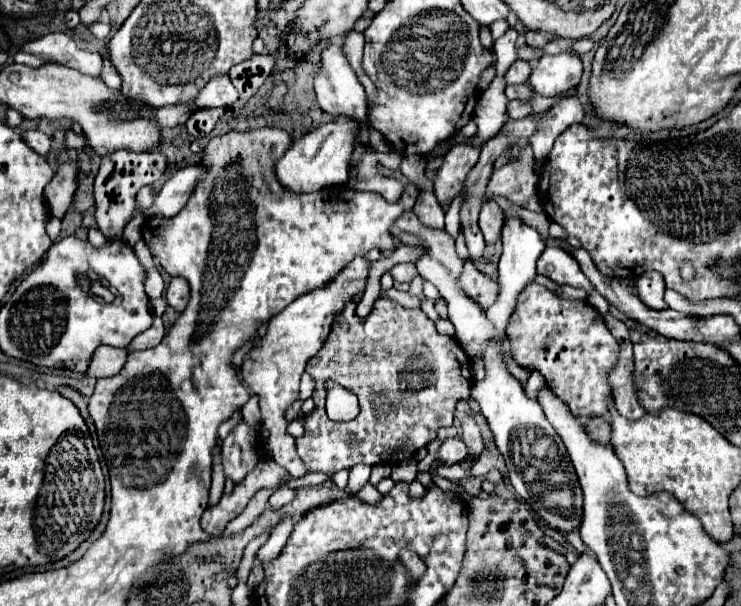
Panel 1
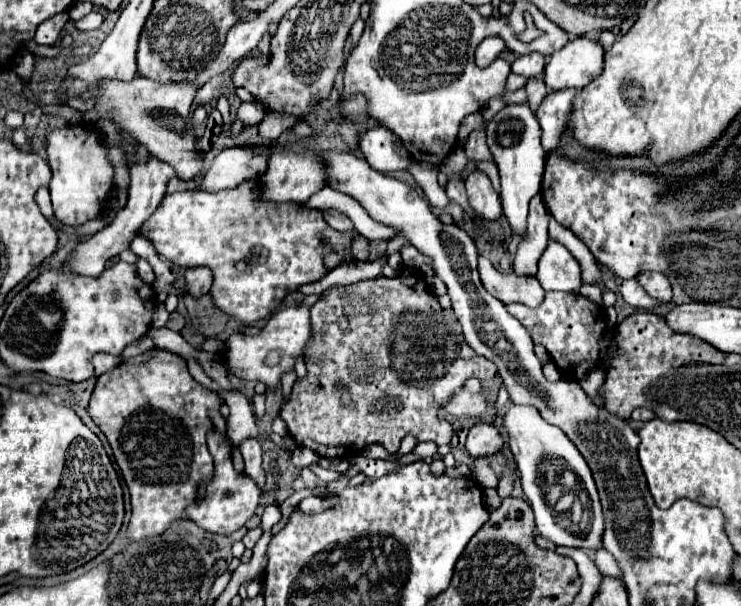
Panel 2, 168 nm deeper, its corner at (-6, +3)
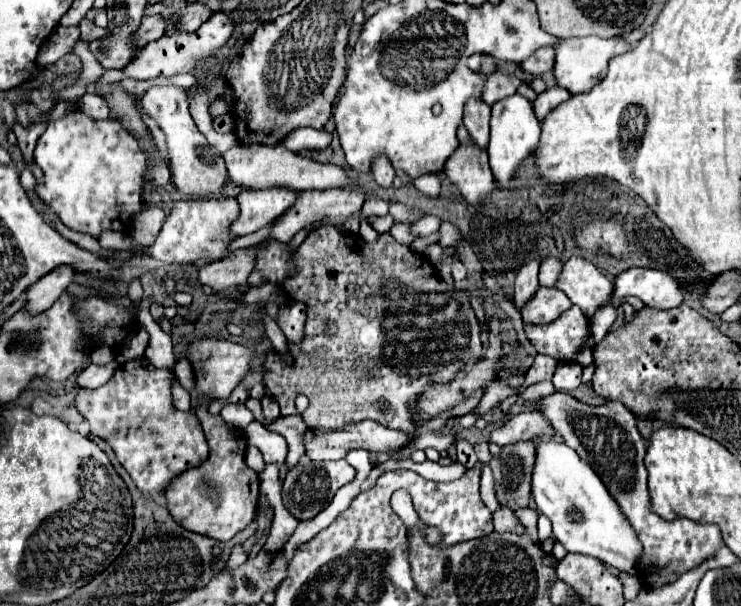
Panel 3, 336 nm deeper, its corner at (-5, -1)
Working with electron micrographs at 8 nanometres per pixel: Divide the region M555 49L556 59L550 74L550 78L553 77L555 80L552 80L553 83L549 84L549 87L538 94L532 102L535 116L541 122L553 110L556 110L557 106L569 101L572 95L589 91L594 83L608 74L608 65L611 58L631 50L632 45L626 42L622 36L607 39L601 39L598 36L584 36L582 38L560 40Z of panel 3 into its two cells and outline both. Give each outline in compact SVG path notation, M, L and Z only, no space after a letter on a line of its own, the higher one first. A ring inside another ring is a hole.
M584 36L582 38L560 40L556 49L556 59L550 74L553 84L569 91L570 94L582 94L589 91L594 83L600 81L608 74L608 65L611 58L632 49L632 45L622 36L601 39L598 36Z
M549 84L549 87L537 95L534 102L532 102L533 111L535 111L535 116L541 122L545 120L553 110L556 110L557 106L560 106L563 102L570 100L572 94L556 84Z

